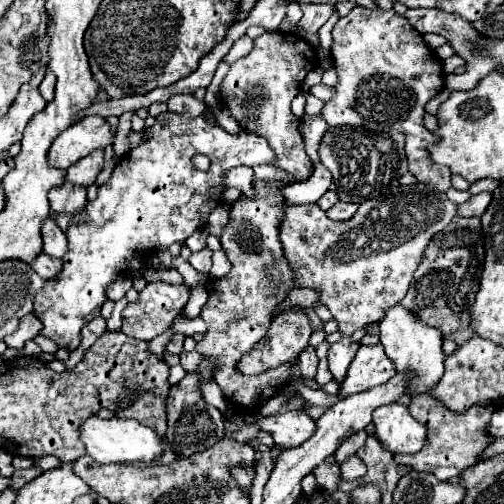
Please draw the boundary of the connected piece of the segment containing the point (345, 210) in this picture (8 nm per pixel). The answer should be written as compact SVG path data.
M338 201L332 209L326 211L326 215L330 219L334 219L334 221L348 221L350 217L354 217L356 209L358 209L356 203L342 203L342 201Z

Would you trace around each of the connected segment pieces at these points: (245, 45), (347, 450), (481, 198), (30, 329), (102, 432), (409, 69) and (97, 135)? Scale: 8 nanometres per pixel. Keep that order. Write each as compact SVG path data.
M245 34L234 43L229 53L222 59L222 61L233 64L239 58L248 55L252 48L253 40Z
M358 431L358 433L354 433L352 437L348 437L348 439L336 449L336 453L334 453L334 461L336 461L336 465L344 463L350 455L354 455L354 453L364 445L366 437L368 437L368 435L366 435L364 431Z
M478 193L478 195L472 195L470 201L458 205L458 215L460 215L460 217L480 217L480 215L486 211L490 199L492 199L490 193Z
M30 313L30 315L26 315L26 319L22 319L18 331L14 335L6 337L4 341L6 341L8 347L14 347L14 349L20 351L24 347L24 343L28 339L34 339L40 331L42 331L42 321L38 321L38 317L34 313Z
M90 417L82 423L80 427L80 435L82 441L86 445L86 453L96 461L96 463L134 463L134 461L144 461L144 463L152 463L156 459L162 457L164 449L166 449L166 439L158 437L158 433L150 427L140 425L134 419L118 419L112 417L108 421L100 419L100 417Z
M354 7L346 17L338 19L338 23L332 29L332 57L338 73L338 83L334 87L334 97L326 101L322 109L322 117L328 127L338 125L350 125L360 127L366 123L366 129L370 131L402 131L406 137L406 159L410 173L420 181L430 185L438 191L450 189L450 169L444 165L436 165L430 159L428 145L438 143L438 135L428 131L424 127L424 107L430 99L434 99L440 89L444 89L444 73L442 73L442 61L436 57L436 53L424 43L422 35L414 31L414 27L408 23L406 17L400 17L390 11L382 9L366 9L366 7Z
M90 115L58 135L58 139L50 147L48 161L54 167L68 169L92 151L106 151L108 147L112 147L112 143L114 135L110 133L110 123L100 115Z

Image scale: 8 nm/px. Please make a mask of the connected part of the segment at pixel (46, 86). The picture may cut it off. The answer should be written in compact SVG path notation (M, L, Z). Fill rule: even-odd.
M48 71L46 73L46 77L42 79L42 83L40 83L40 95L46 99L46 101L52 101L52 97L54 97L54 85L56 85L56 75L52 73L52 71Z

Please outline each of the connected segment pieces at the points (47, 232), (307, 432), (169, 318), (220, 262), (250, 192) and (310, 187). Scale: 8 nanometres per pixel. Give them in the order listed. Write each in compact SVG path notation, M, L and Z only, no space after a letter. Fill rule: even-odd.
M46 219L46 223L42 223L42 239L44 239L44 253L46 255L56 257L56 259L64 259L66 249L68 249L66 235L52 219Z
M286 411L270 417L256 417L256 423L250 423L252 427L258 427L260 431L268 431L274 437L274 443L290 449L302 445L306 439L314 435L314 421L310 415L300 411Z
M164 281L148 283L140 291L138 301L126 305L126 309L122 311L122 329L120 331L134 339L150 341L172 325L172 321L180 315L180 311L184 309L188 299L190 299L190 289L186 285L172 285L172 283L164 283Z
M220 249L220 251L216 251L214 255L212 255L212 269L210 269L210 277L212 279L222 279L222 277L226 277L228 273L230 273L230 269L232 269L232 265L230 265L230 261L228 261L228 257L226 257L226 253Z
M236 167L236 169L230 169L228 175L226 175L226 183L230 187L238 187L246 197L254 197L256 191L252 189L250 185L250 169L248 167Z
M314 165L314 173L308 181L292 183L282 188L286 201L290 204L316 203L332 185L332 175L324 169L324 165Z

